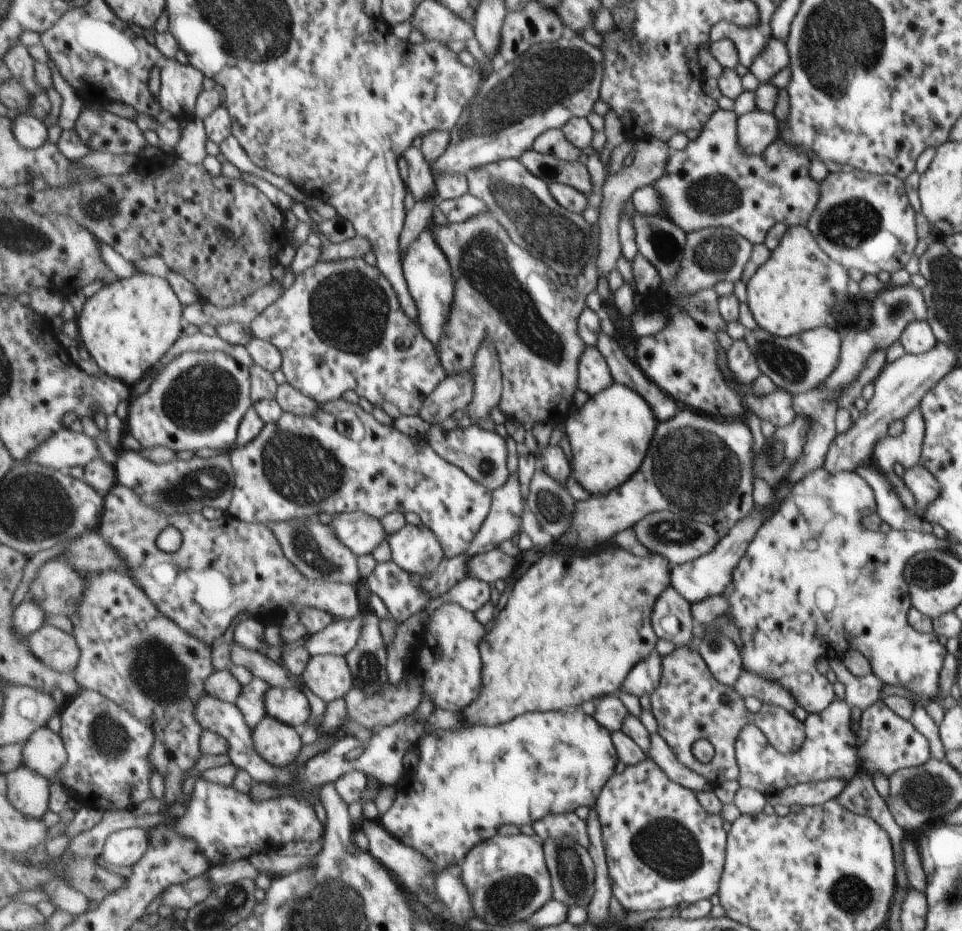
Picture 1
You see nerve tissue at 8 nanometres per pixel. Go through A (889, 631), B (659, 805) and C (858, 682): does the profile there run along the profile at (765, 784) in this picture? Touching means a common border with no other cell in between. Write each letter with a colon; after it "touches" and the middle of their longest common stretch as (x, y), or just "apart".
A: touches (821, 710)
B: apart
C: touches (870, 703)

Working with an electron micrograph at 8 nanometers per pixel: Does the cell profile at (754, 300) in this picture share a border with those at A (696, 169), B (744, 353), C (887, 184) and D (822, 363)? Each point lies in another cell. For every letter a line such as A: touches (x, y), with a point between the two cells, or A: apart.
A: touches (796, 225)
B: apart
C: touches (820, 246)
D: touches (793, 334)

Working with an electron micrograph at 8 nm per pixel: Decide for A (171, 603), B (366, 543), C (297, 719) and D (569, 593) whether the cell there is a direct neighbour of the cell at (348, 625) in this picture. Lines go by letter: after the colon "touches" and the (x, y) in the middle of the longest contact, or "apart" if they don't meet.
A: touches (348, 618)
B: apart
C: apart
D: apart

